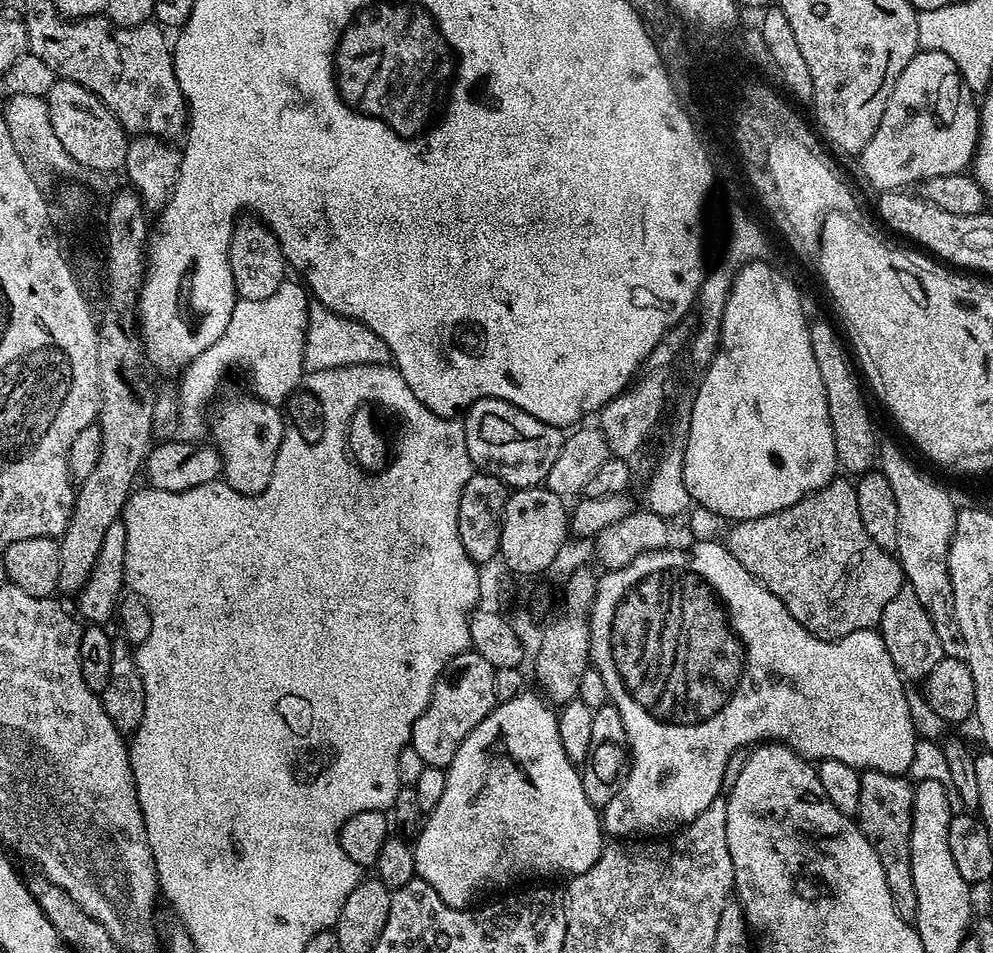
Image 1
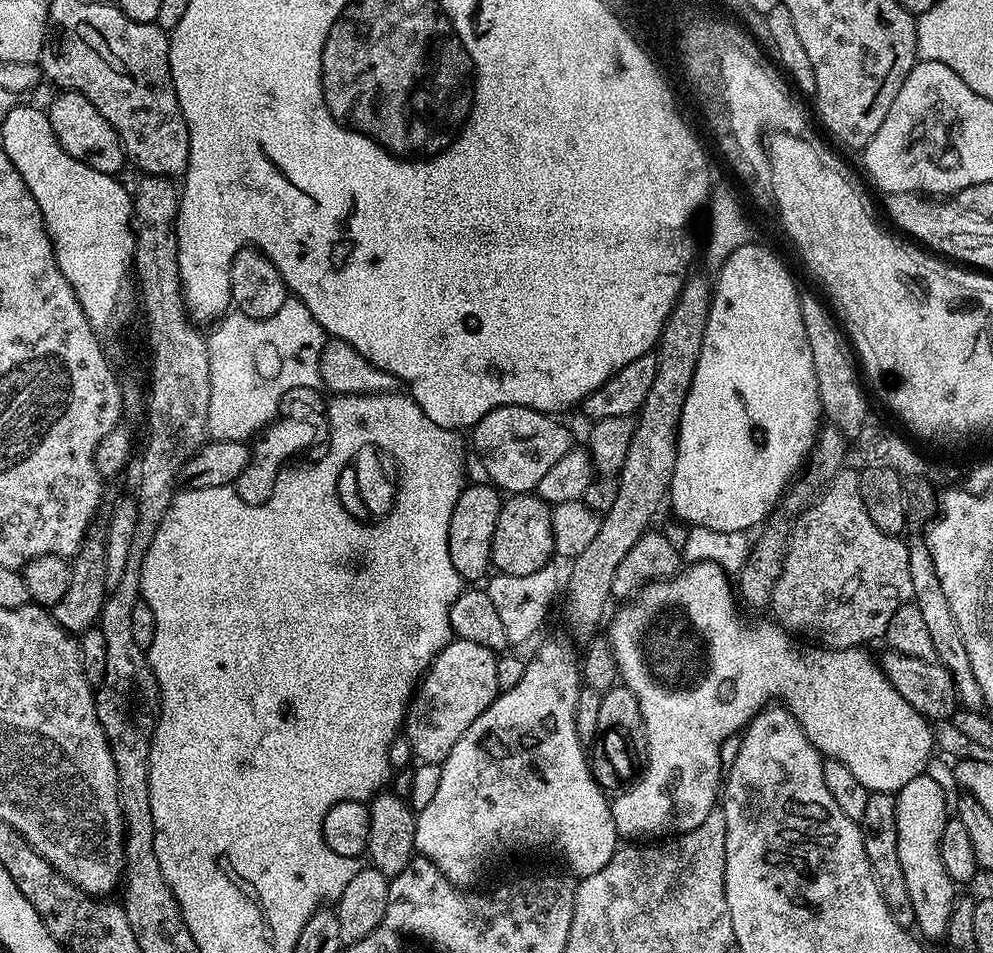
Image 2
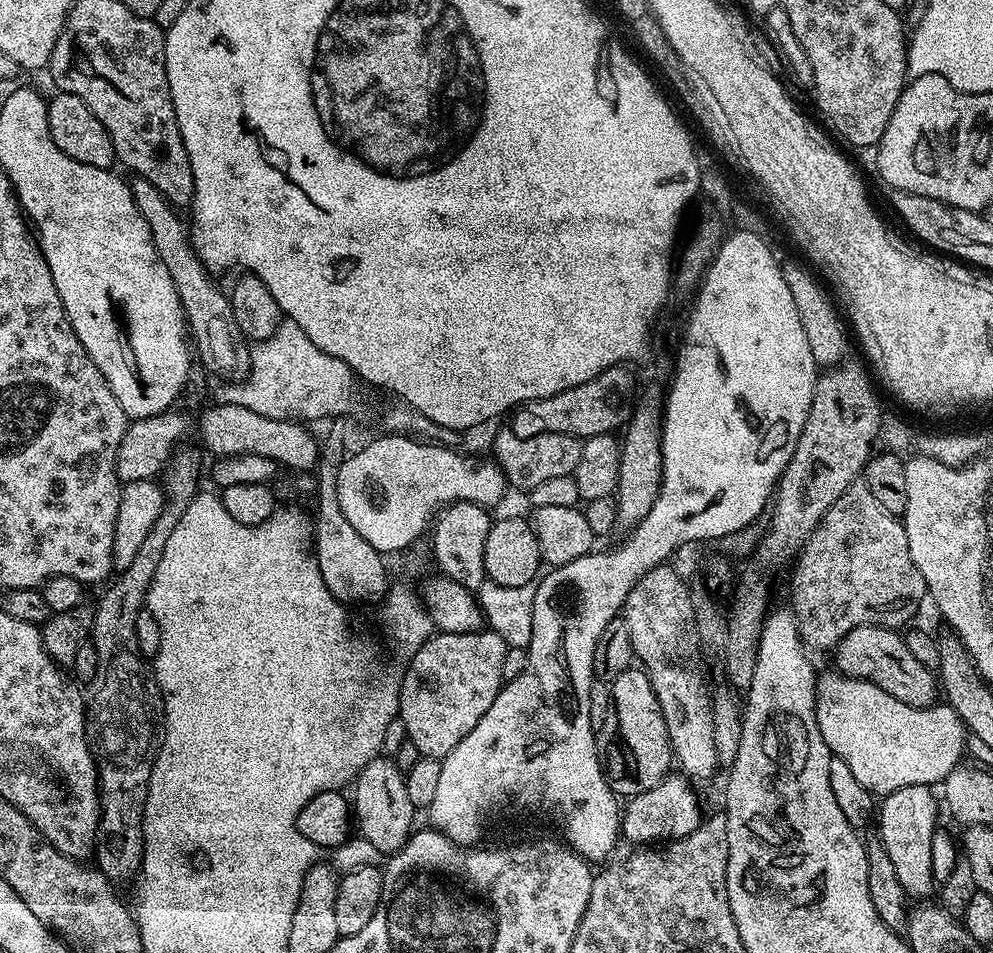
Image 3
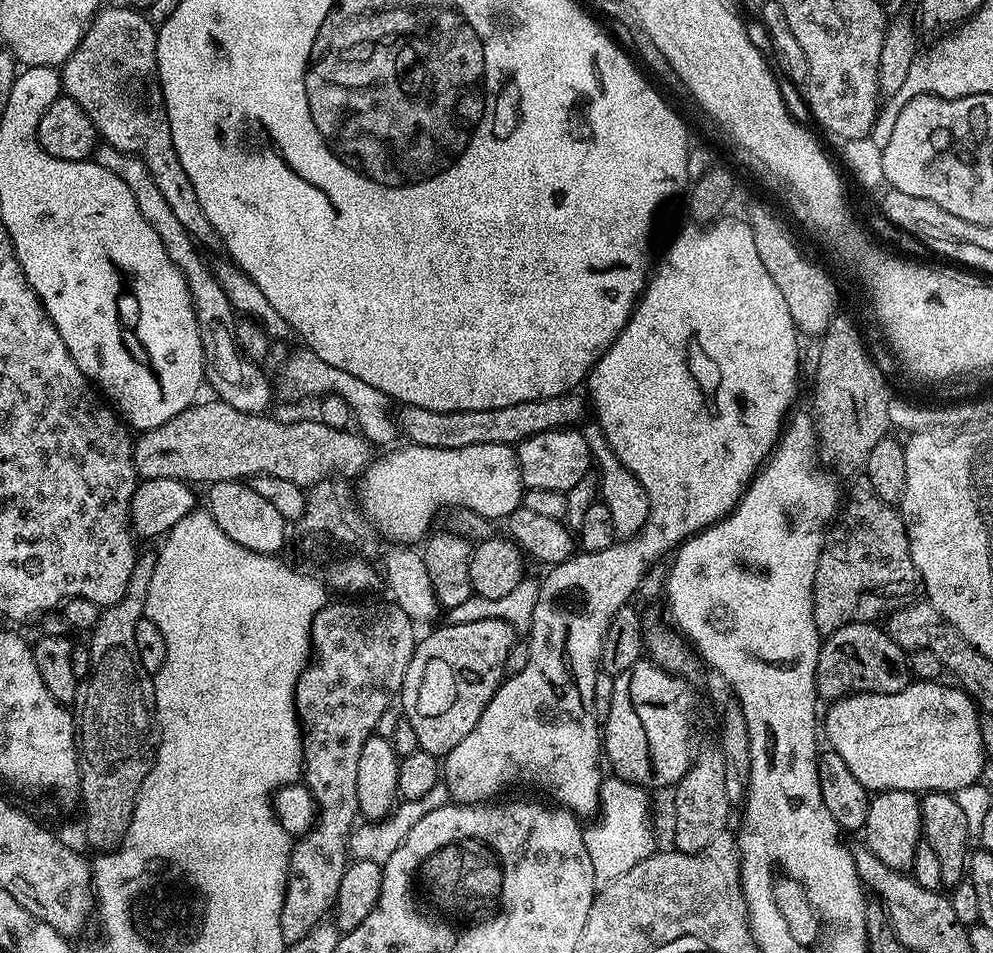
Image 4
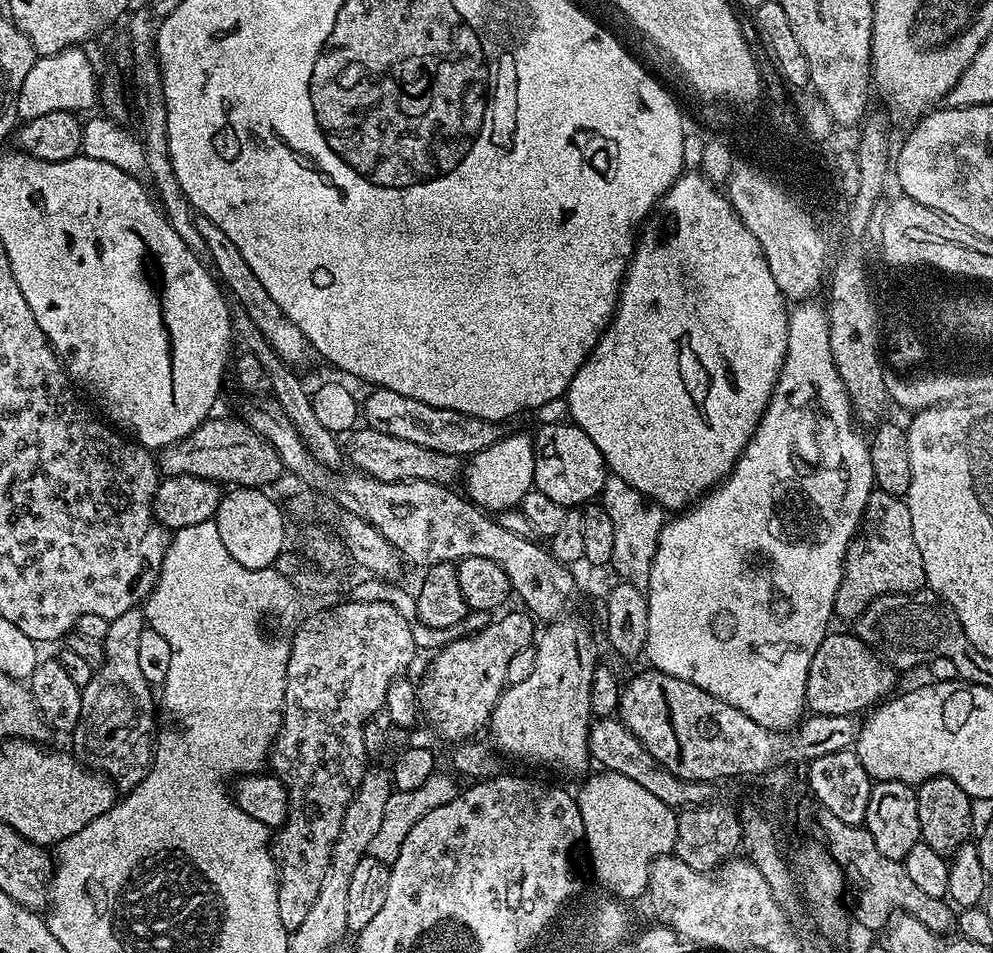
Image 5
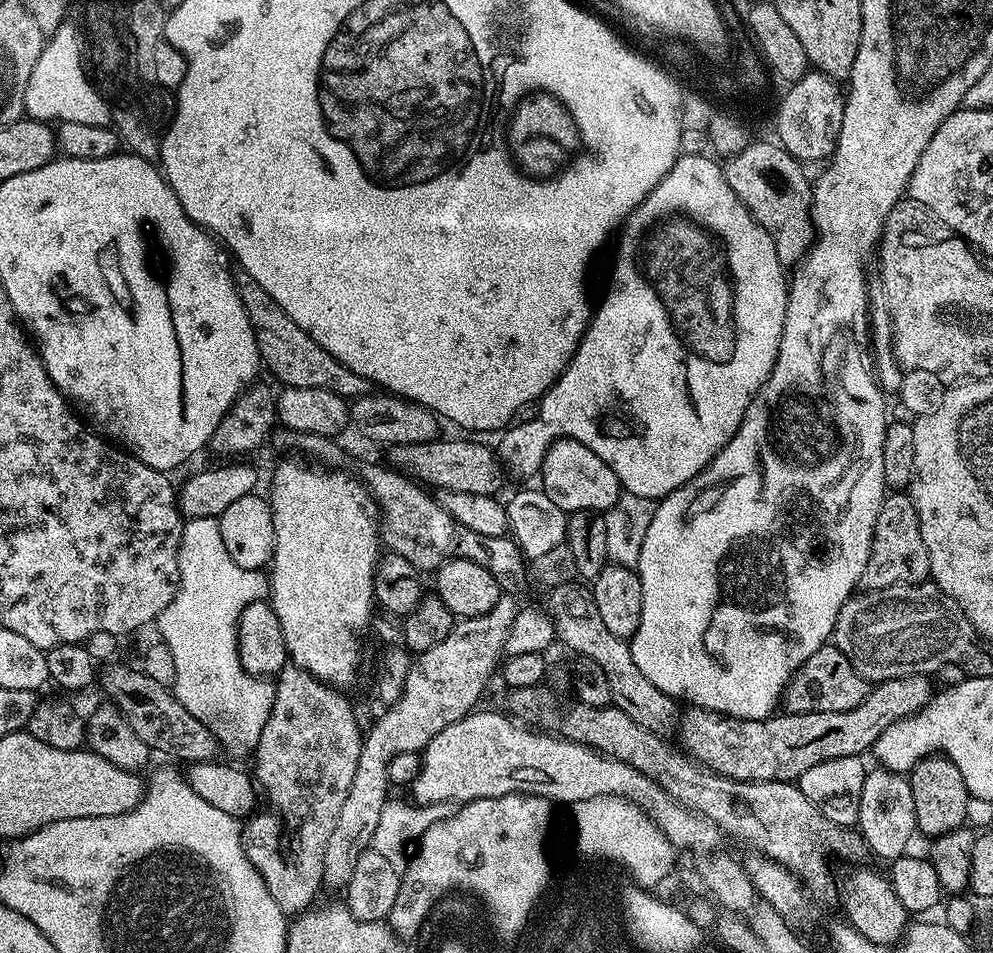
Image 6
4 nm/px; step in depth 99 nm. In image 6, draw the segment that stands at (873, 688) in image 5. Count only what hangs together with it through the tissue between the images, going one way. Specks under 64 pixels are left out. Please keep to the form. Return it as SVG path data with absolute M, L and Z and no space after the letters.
M819 648L802 665L784 689L782 708L785 713L810 714L811 712L845 712L854 710L868 695L870 685L850 666L850 662L835 648Z

